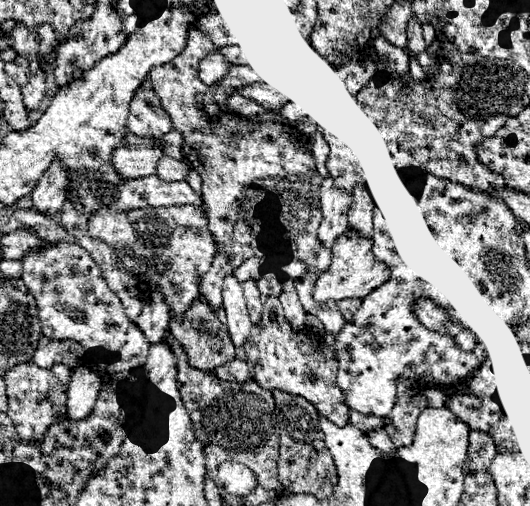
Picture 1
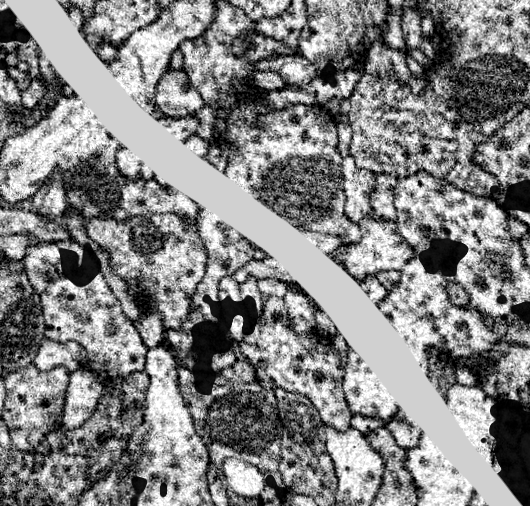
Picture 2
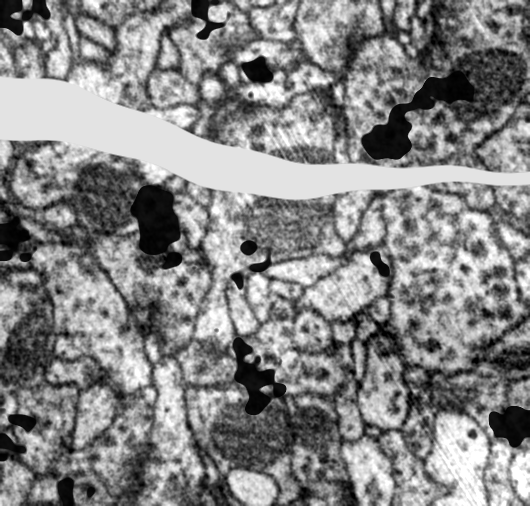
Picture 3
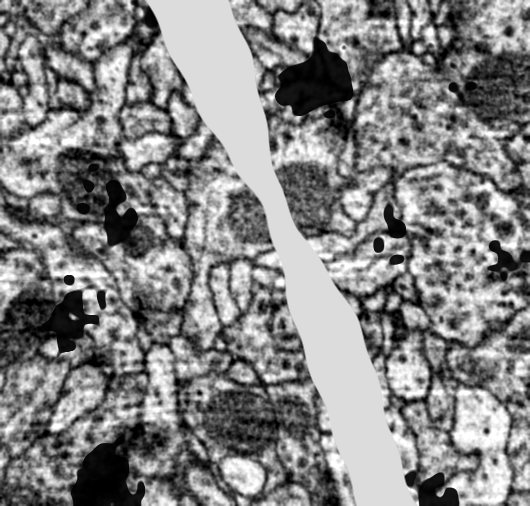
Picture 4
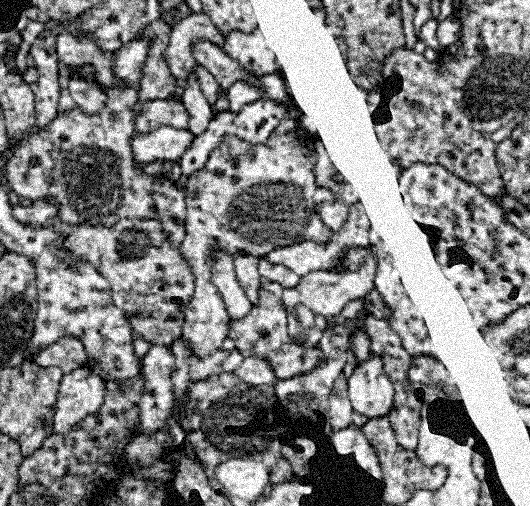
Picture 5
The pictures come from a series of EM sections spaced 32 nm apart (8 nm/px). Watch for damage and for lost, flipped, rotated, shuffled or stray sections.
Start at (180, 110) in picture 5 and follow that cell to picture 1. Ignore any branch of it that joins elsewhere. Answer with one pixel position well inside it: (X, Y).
(148, 119)

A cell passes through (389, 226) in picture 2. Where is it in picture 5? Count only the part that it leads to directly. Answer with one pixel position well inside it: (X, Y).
(325, 294)

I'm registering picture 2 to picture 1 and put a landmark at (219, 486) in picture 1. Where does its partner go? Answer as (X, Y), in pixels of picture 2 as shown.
(225, 483)

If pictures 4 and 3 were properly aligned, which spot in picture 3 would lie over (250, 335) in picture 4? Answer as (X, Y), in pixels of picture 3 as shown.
(268, 343)

